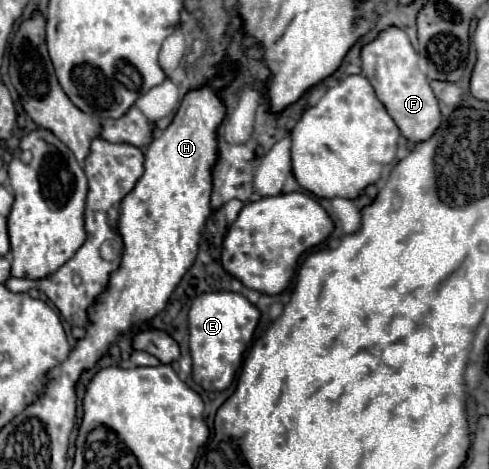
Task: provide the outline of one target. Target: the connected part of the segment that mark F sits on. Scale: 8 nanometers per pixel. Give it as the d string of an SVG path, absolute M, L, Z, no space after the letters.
M400 28L384 30L374 42L362 48L360 60L362 60L362 76L366 76L374 86L376 96L382 100L388 114L398 124L402 136L414 144L428 140L442 122L440 106L434 96L434 90L430 88L428 78L418 66L418 54L412 48L406 32Z

